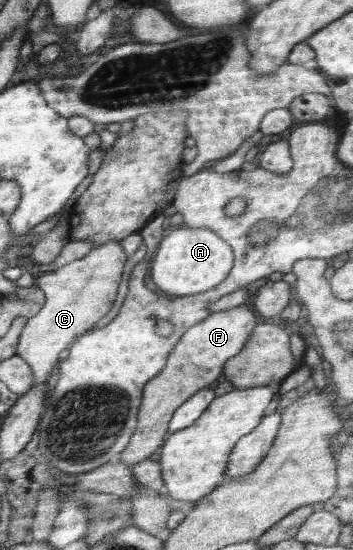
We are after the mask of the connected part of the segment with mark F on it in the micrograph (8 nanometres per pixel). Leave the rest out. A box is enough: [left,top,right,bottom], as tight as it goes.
[119,305,262,465]

